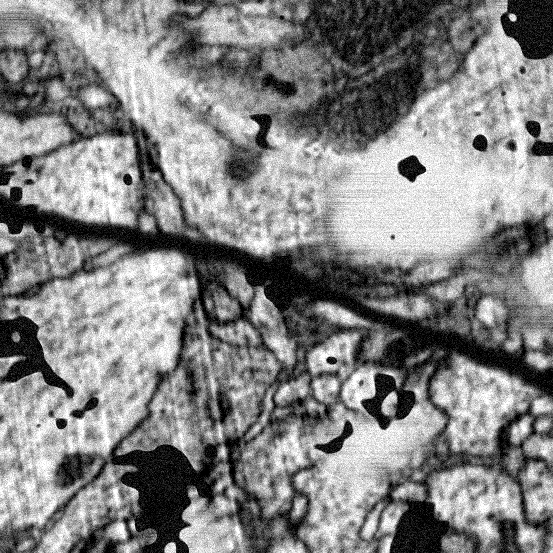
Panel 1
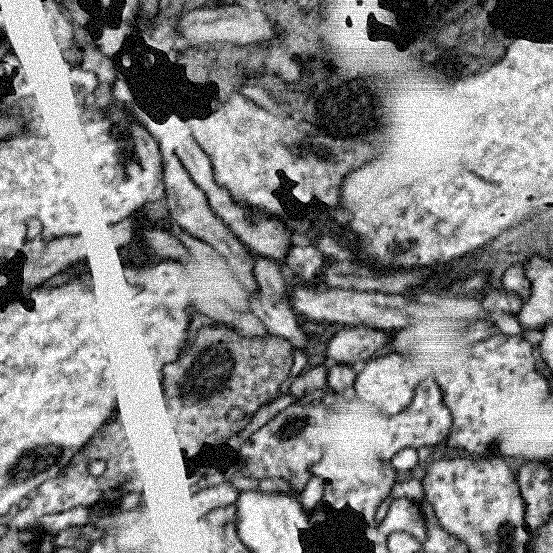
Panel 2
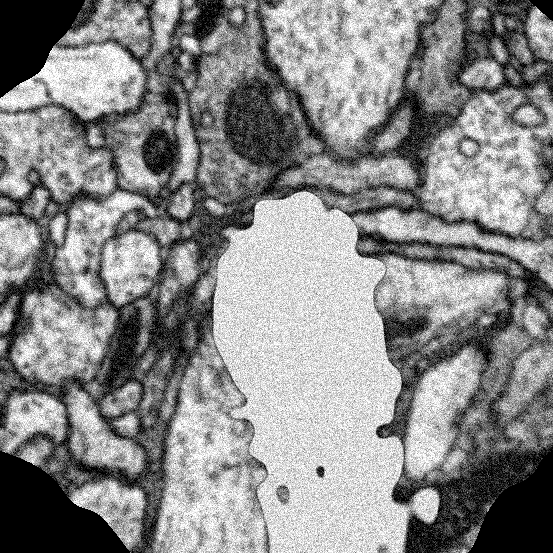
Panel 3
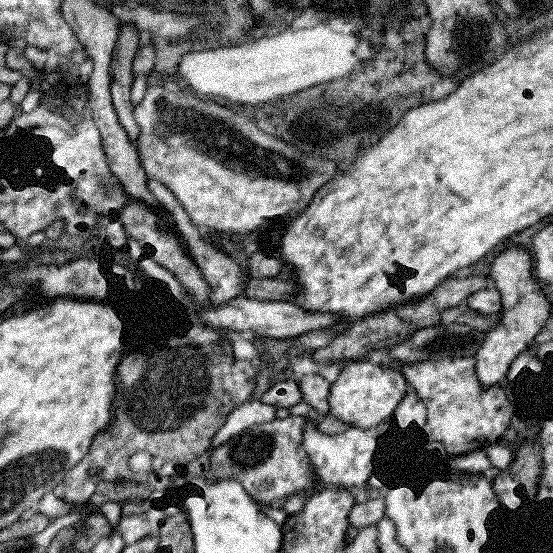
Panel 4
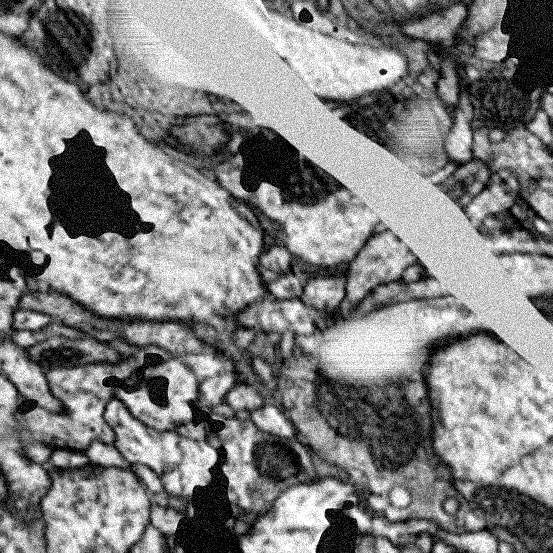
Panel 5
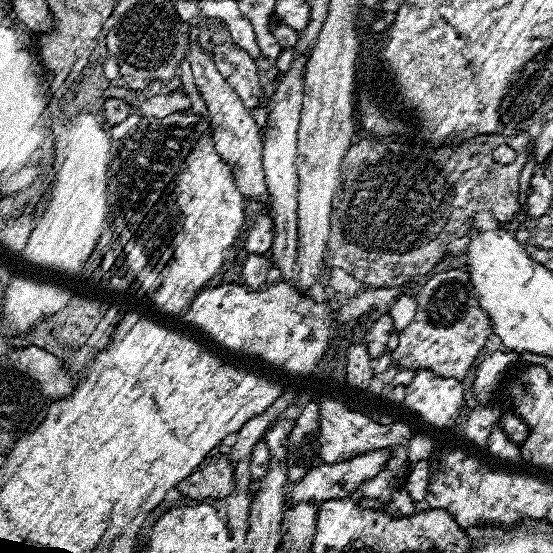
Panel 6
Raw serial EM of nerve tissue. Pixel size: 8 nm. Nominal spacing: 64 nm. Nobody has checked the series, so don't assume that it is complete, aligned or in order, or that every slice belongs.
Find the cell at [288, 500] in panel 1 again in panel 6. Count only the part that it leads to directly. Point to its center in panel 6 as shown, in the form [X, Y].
[448, 331]

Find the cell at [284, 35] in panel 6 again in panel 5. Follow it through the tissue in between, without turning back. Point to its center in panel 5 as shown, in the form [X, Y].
[541, 226]

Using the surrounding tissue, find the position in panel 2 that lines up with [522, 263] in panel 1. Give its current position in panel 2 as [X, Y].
[549, 235]

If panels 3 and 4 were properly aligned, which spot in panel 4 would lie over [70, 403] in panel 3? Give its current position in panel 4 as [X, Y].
[505, 357]

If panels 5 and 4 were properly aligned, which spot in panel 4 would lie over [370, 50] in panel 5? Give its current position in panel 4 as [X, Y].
[201, 51]

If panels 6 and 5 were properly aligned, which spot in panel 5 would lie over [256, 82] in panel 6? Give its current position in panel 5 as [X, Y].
[498, 205]

